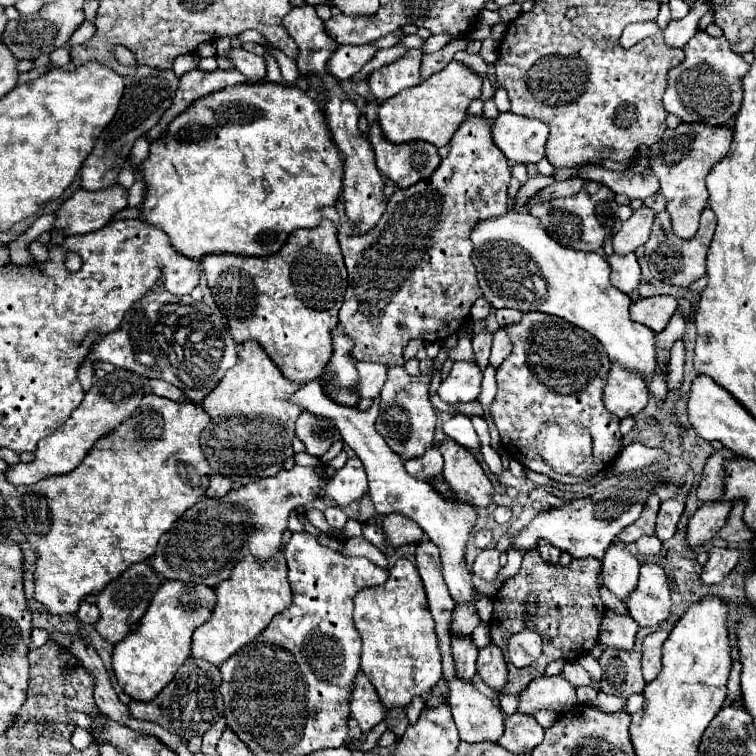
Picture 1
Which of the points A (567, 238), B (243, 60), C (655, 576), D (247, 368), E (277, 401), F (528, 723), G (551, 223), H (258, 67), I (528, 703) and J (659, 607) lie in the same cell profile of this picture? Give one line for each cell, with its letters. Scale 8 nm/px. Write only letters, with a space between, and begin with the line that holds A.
A G
B H
C J
D E
F
I

